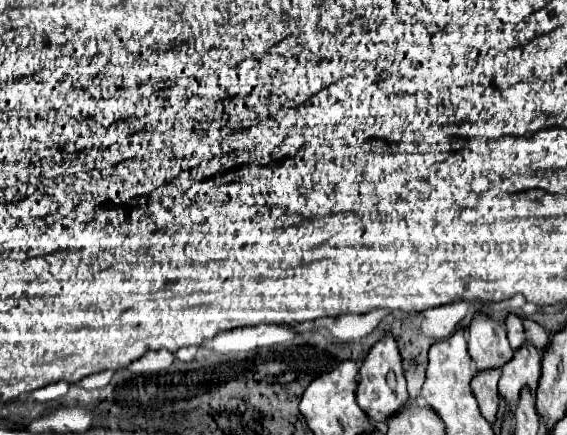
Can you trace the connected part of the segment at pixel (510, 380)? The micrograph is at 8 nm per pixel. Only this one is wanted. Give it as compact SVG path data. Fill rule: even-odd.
M523 344L523 348L517 348L513 358L501 370L503 374L499 380L499 394L505 398L507 408L511 408L523 386L529 386L531 390L537 388L541 374L541 352L531 348L531 344Z

